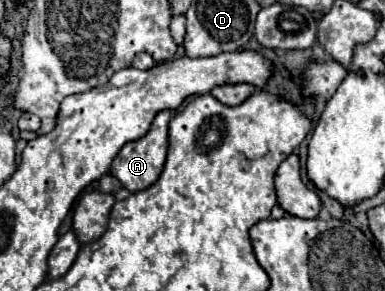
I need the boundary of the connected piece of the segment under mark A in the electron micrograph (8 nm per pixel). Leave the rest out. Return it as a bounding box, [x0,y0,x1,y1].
[111,111,171,191]

